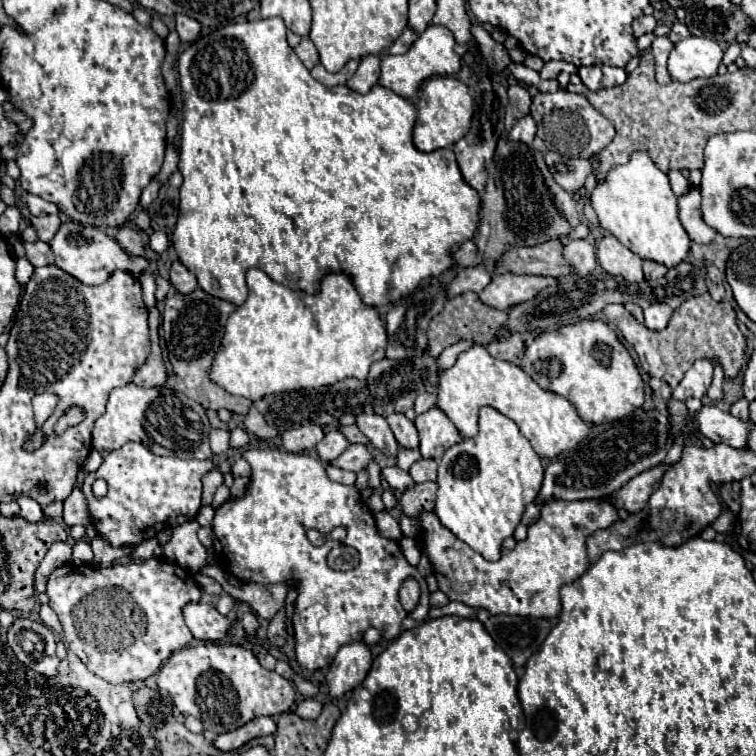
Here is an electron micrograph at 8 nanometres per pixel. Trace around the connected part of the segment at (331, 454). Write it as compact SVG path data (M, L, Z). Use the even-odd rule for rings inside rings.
M332 429L324 435L322 441L318 441L316 451L318 451L318 457L328 463L328 461L334 461L348 445L350 445L348 439L338 429Z

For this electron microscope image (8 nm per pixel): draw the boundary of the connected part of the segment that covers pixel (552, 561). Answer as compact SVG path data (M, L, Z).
M584 499L584 501L552 501L550 505L542 507L540 519L528 527L528 537L518 541L514 549L502 547L502 557L498 561L486 561L480 553L470 549L464 541L460 541L450 529L446 529L434 511L424 511L418 517L422 535L418 537L418 545L426 551L430 565L434 569L434 577L438 581L440 591L448 595L450 601L466 603L474 609L488 609L490 613L506 613L506 615L522 615L522 617L544 617L554 619L560 609L560 587L574 583L582 573L588 569L588 555L586 555L586 537L598 529L606 529L618 521L618 511L608 501L598 499Z

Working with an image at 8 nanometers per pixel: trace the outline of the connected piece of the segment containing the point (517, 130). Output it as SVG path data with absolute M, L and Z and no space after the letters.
M532 115L522 117L510 131L510 141L522 141L526 145L532 145L532 139L536 135L536 121L532 119Z

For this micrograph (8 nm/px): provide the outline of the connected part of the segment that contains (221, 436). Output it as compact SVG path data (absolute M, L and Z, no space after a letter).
M212 429L210 431L210 449L220 455L228 449L228 439L230 439L230 431L222 431L222 429Z

